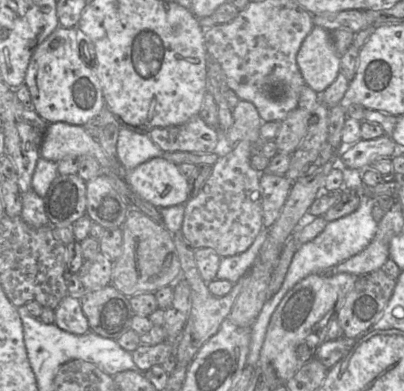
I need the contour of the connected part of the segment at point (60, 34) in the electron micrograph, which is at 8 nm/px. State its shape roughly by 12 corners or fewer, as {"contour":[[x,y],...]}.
{"contour":[[58,26],[25,75],[48,124],[83,126],[105,107],[77,28]]}

